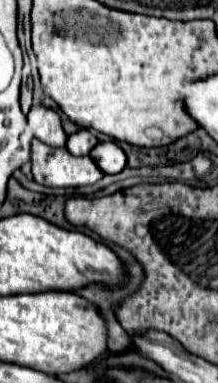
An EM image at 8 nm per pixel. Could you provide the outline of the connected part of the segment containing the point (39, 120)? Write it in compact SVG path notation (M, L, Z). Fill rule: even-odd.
M31 106L29 114L29 126L33 128L33 134L35 138L43 140L45 144L53 146L53 148L61 148L65 146L67 142L67 134L63 130L63 124L61 124L61 116L51 110L51 108L45 108L45 106Z

